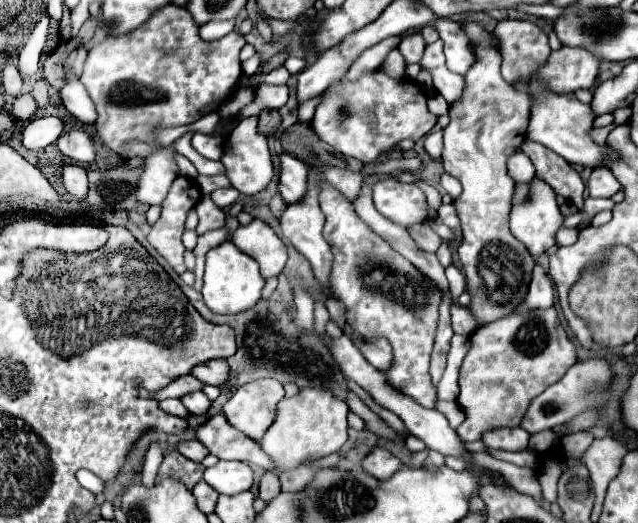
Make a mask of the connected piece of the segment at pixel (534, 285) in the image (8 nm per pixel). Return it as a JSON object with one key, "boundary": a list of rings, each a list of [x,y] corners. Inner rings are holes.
{"boundary":[[[536,264],[534,272],[532,272],[532,282],[528,286],[528,294],[522,300],[522,306],[518,310],[526,312],[526,310],[534,310],[534,308],[550,308],[552,304],[554,304],[552,282],[546,276],[544,268]]]}

